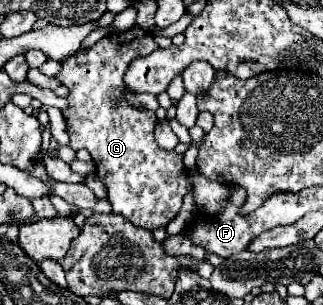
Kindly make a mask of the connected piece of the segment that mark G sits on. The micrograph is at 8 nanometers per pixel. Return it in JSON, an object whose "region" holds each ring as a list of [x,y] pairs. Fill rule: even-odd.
{"region":[[[129,28],[127,32],[111,32],[103,36],[85,54],[71,56],[63,62],[59,80],[69,88],[69,108],[65,110],[67,132],[73,150],[89,150],[97,164],[97,176],[107,188],[107,198],[115,214],[131,220],[145,230],[165,228],[181,210],[183,198],[193,190],[189,172],[183,164],[183,154],[175,150],[163,150],[153,138],[157,124],[155,112],[133,110],[123,100],[123,74],[131,60],[155,52],[159,46],[153,36],[141,28]],[[111,98],[119,98],[121,106],[113,110]]]}

